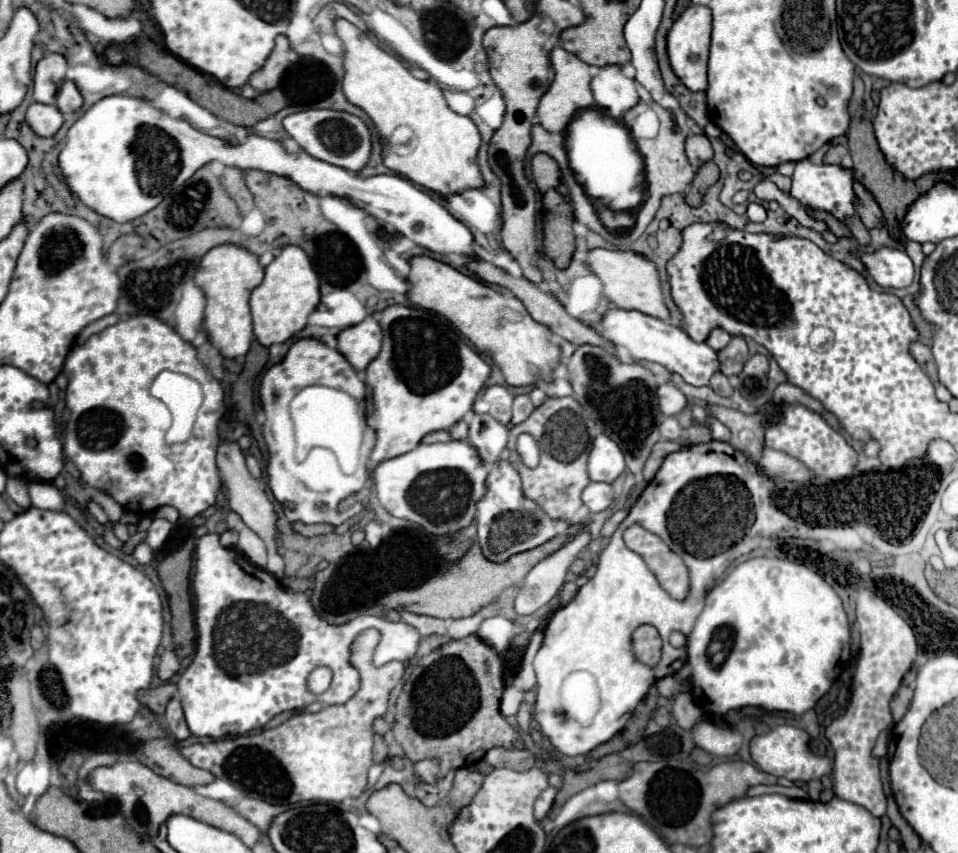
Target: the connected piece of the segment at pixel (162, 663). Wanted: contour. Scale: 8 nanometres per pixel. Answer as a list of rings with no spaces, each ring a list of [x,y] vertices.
[[[165,651],[159,659],[159,667],[157,667],[157,675],[161,681],[169,681],[175,673],[179,671],[179,659],[173,651]]]

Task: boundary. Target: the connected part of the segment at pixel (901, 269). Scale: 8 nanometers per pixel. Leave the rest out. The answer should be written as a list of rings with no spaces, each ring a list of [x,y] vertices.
[[[881,247],[879,251],[867,253],[863,249],[853,251],[857,259],[867,267],[873,281],[881,287],[909,287],[915,277],[915,267],[903,249]]]

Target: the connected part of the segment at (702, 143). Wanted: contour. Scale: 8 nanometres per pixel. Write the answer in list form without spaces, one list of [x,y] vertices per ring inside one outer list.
[[[689,135],[685,141],[685,153],[687,153],[687,159],[693,165],[693,169],[697,169],[703,163],[707,163],[709,159],[713,159],[713,149],[705,135]]]

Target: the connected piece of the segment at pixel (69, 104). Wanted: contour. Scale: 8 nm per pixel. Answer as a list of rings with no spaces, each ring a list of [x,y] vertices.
[[[65,81],[57,93],[57,107],[61,113],[73,113],[83,105],[83,97],[73,81]]]

